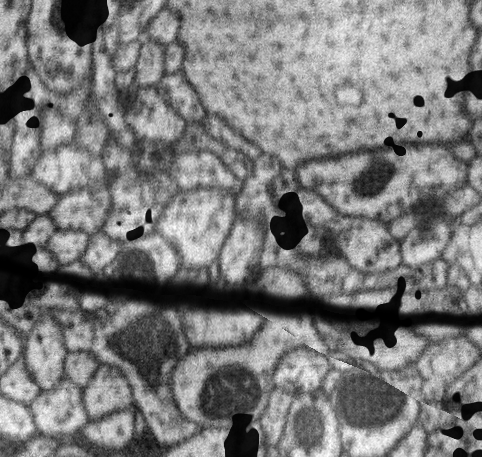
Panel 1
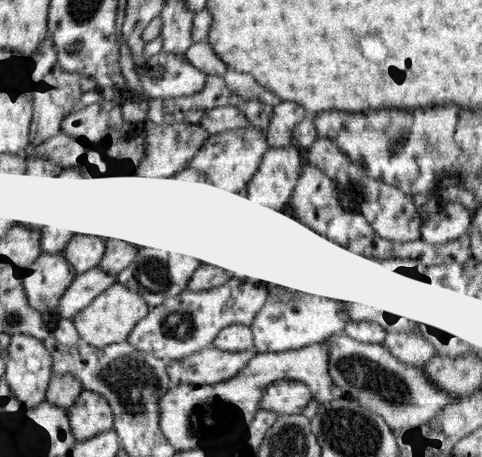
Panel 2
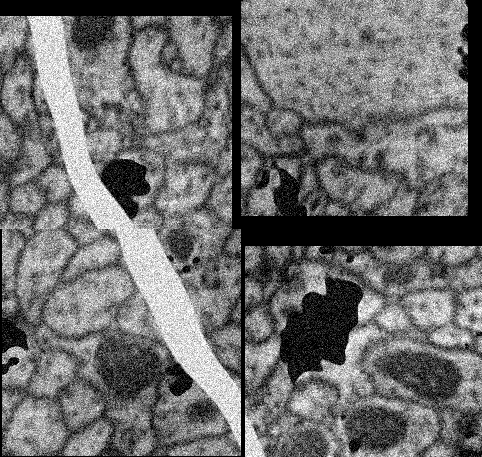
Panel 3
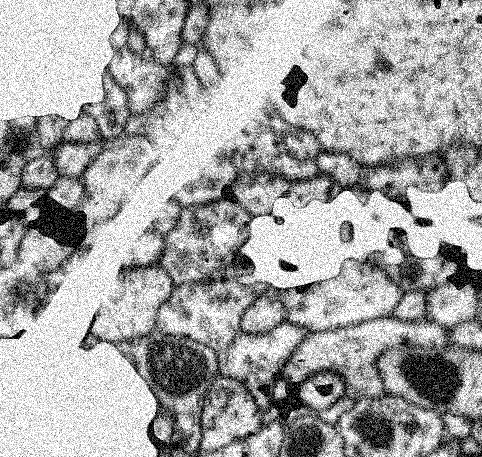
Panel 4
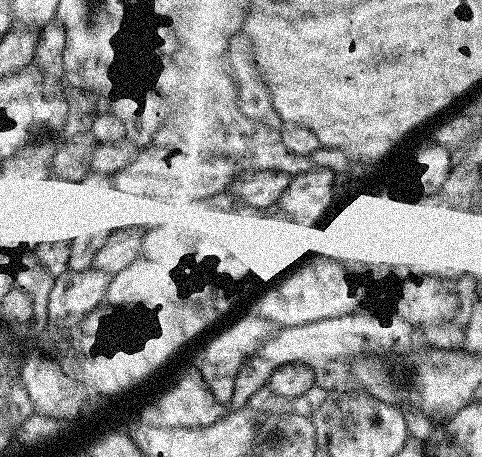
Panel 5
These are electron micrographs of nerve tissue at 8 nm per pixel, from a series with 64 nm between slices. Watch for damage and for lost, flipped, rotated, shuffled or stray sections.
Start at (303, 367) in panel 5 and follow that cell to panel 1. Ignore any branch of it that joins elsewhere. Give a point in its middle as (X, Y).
(303, 370)

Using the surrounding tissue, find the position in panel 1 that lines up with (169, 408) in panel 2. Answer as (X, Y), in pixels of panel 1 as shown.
(190, 379)

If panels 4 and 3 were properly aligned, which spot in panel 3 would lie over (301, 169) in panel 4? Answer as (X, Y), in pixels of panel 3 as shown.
(280, 142)

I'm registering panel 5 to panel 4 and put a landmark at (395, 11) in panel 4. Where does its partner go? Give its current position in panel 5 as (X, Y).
(389, 1)

